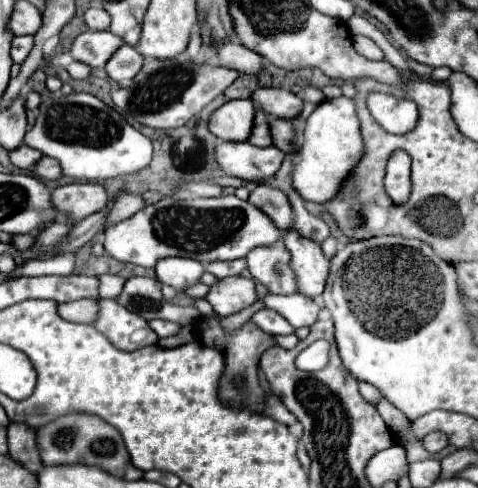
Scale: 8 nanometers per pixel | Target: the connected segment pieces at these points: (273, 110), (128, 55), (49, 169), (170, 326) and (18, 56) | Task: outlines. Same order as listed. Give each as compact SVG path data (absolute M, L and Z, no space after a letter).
M257 88L251 94L251 100L269 116L275 118L295 118L303 108L303 100L283 88Z
M123 44L109 58L109 62L105 64L105 70L111 80L125 82L125 80L131 80L141 70L141 66L143 66L143 56L135 48Z
M43 156L35 168L33 168L33 174L41 180L57 180L61 178L61 170L59 170L59 162L55 158L49 158L49 156Z
M151 320L149 326L159 334L159 338L165 338L165 336L171 336L171 334L177 334L179 332L179 324L175 322L167 322L167 320Z
M15 36L13 38L13 46L11 46L11 58L17 64L23 64L25 58L29 56L31 48L33 48L35 38L33 36Z

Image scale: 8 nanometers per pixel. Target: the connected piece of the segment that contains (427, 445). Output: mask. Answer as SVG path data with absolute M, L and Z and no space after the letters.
M429 434L429 436L423 440L423 448L425 448L429 454L437 454L437 452L441 452L445 446L447 446L447 436L445 436L445 434Z

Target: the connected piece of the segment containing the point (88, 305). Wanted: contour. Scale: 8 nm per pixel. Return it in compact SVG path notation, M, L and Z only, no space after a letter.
M91 298L83 300L73 300L67 304L59 304L59 316L69 320L69 322L83 322L83 324L93 324L99 316L99 302Z

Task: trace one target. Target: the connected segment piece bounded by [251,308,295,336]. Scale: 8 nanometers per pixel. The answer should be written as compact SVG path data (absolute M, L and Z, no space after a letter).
M263 308L263 310L255 312L255 314L251 316L251 322L253 322L253 324L257 324L263 332L273 334L273 336L295 332L295 328L293 328L293 326L291 326L283 316L275 314L273 310L267 310L267 308Z

